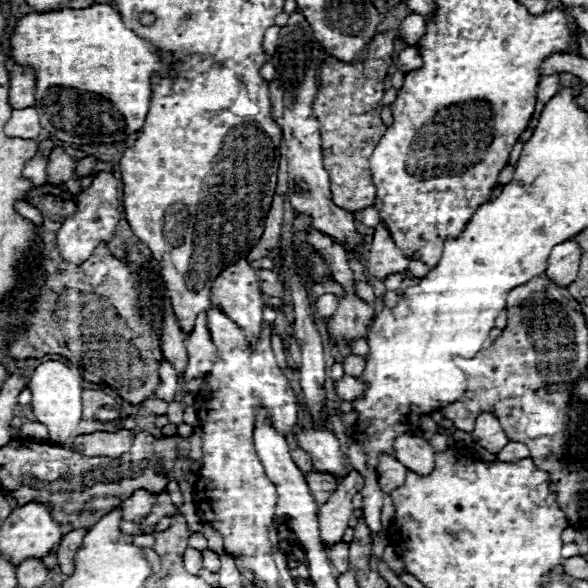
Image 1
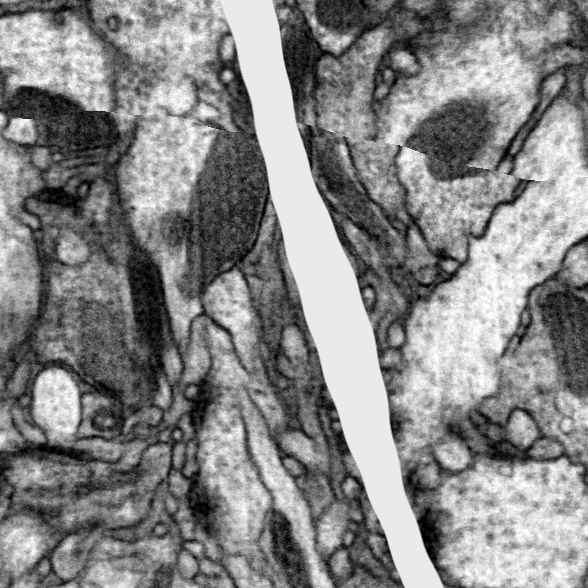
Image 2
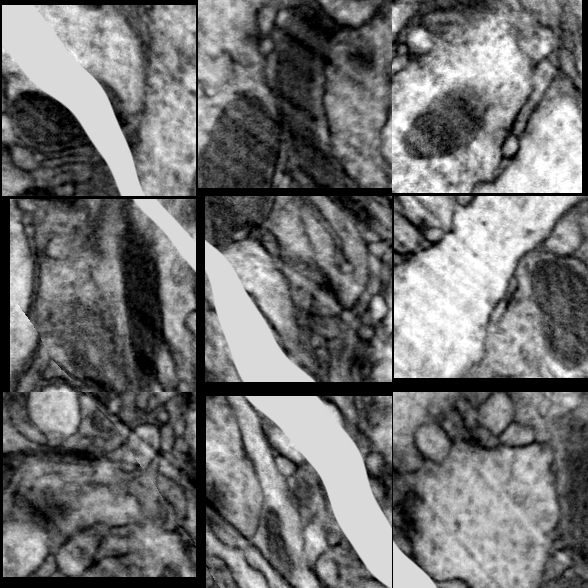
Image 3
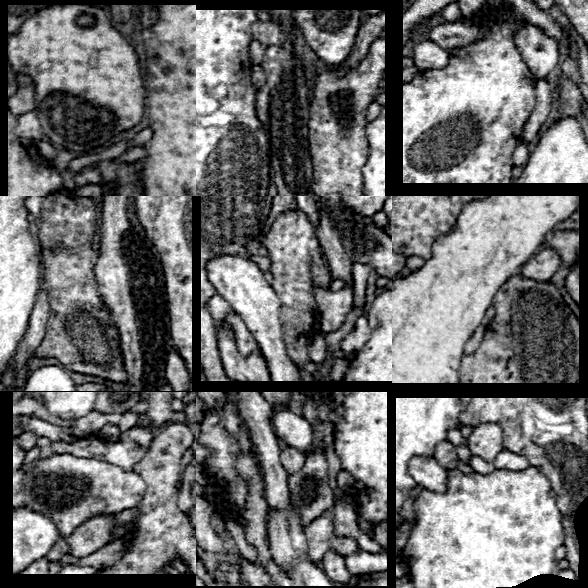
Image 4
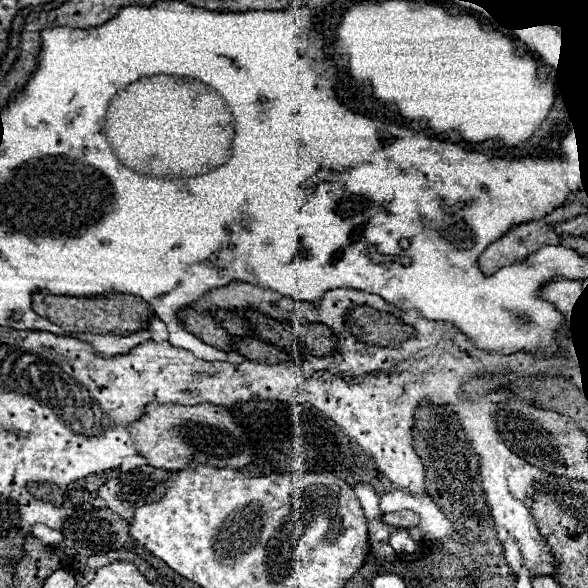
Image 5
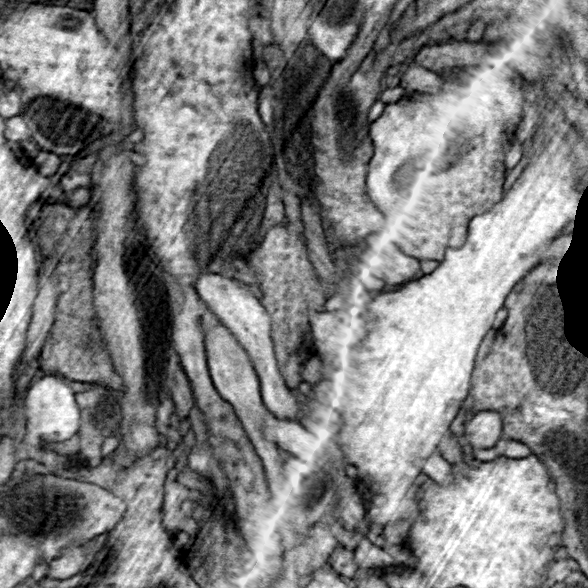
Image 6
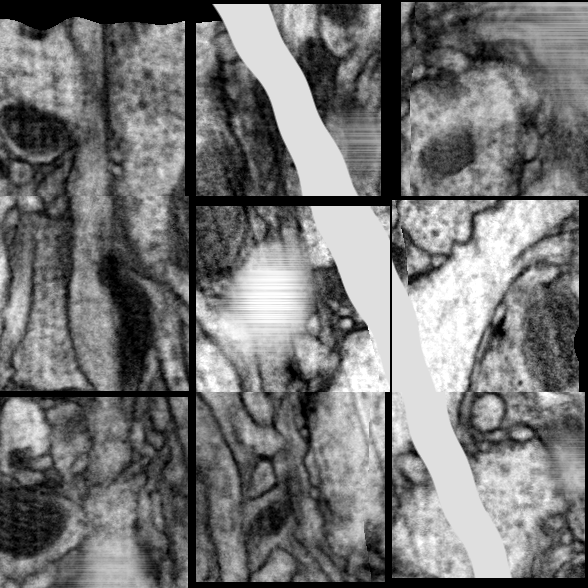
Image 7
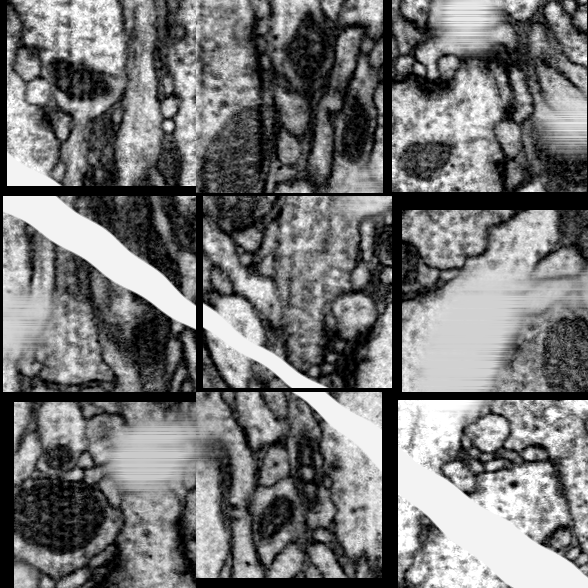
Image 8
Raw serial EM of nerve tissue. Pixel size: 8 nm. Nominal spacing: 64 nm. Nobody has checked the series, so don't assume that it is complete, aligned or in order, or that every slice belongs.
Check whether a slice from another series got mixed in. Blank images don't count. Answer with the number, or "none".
5

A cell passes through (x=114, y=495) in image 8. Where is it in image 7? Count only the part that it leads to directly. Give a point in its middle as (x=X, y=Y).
(x=66, y=443)

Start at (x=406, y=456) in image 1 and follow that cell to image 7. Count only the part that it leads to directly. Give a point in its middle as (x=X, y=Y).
(x=413, y=466)

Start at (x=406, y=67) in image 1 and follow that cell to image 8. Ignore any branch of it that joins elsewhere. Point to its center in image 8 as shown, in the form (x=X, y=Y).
(x=448, y=64)

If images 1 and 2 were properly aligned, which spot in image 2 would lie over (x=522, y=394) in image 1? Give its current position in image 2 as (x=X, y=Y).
(x=554, y=390)

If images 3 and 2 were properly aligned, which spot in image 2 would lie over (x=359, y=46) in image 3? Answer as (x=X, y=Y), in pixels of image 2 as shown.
(x=340, y=73)

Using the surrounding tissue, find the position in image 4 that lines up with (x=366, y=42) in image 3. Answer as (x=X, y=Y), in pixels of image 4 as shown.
(x=346, y=83)

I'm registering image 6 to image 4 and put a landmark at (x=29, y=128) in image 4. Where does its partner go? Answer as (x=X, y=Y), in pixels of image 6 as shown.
(x=18, y=132)

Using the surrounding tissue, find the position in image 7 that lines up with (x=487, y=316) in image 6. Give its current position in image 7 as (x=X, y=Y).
(x=487, y=313)

